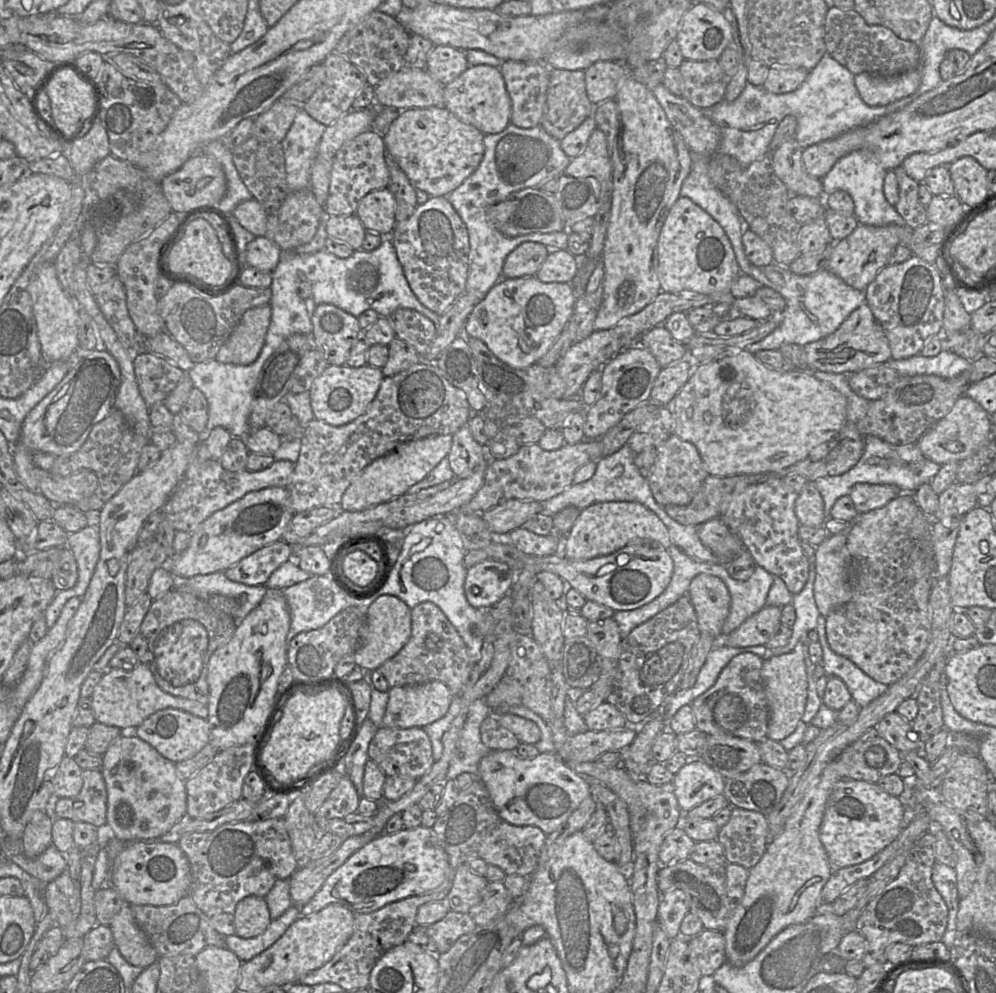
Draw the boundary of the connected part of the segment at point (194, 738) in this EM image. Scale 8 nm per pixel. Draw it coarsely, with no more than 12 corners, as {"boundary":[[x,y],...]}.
{"boundary":[[175,708],[148,717],[137,737],[179,763],[210,742],[207,719]]}

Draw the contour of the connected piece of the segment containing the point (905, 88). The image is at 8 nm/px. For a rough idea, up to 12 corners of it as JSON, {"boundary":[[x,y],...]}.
{"boundary":[[920,65],[882,77],[855,75],[869,106],[884,106],[914,93]]}

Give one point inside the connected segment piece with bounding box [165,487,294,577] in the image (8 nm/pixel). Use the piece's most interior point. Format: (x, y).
(259, 518)

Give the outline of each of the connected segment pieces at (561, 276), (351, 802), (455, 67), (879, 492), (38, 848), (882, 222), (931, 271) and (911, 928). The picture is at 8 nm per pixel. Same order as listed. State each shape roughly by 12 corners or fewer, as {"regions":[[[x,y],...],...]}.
{"regions":[[[548,251],[535,277],[543,283],[571,283],[577,257]],[[344,775],[314,814],[315,820],[358,812],[360,799]],[[434,45],[425,69],[446,85],[468,67],[464,51]],[[855,484],[859,514],[883,507],[901,490],[891,484]],[[34,812],[22,836],[28,858],[52,844],[54,821]],[[869,151],[839,158],[821,179],[854,201],[859,224],[907,226],[883,192],[887,170]],[[912,254],[864,292],[892,359],[942,335],[946,291]],[[935,836],[862,910],[866,968],[886,948],[942,940],[948,908],[932,881]]]}

